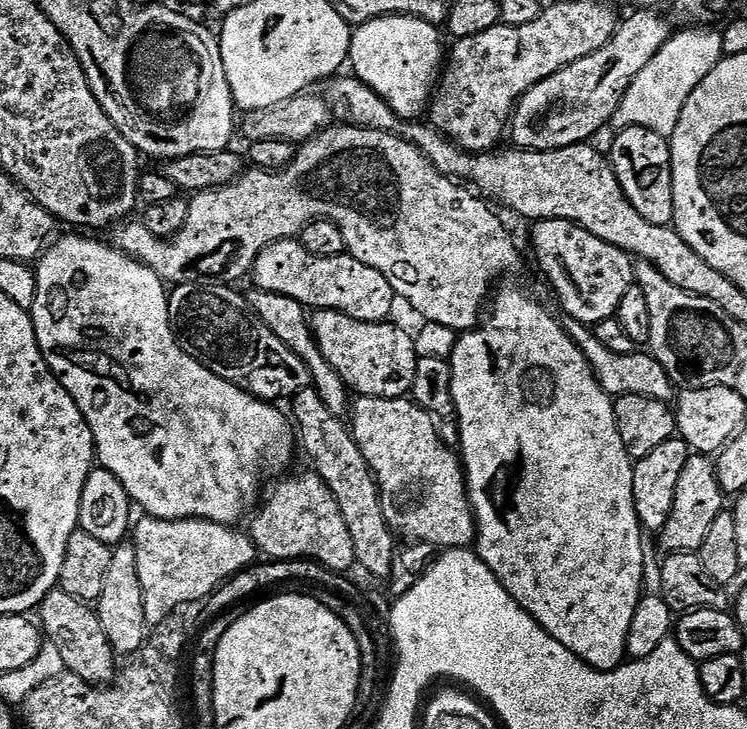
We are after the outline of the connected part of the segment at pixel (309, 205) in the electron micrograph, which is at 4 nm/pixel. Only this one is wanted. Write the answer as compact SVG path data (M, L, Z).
M329 126L319 136L299 145L293 160L278 172L248 170L226 186L195 193L188 200L189 213L186 216L186 226L182 226L182 230L178 230L178 234L172 239L159 240L154 234L150 234L150 230L146 230L143 222L125 223L119 229L121 232L117 234L116 240L114 239L115 247L119 248L121 252L125 252L127 256L135 258L139 264L145 264L147 268L154 270L154 274L158 274L158 278L168 286L194 284L200 281L236 282L232 280L240 280L243 276L247 277L251 273L252 267L256 265L258 254L262 250L266 250L266 246L270 246L275 240L290 240L299 237L300 232L311 220L329 220L334 222L334 226L338 226L338 230L342 230L342 242L347 255L353 256L358 262L362 262L374 270L378 270L378 274L387 278L397 297L401 301L405 300L421 316L421 321L450 327L457 334L472 331L481 323L480 311L483 308L485 311L486 301L493 295L494 289L497 287L496 280L502 279L507 272L516 272L520 268L520 252L516 249L516 240L504 229L504 224L500 221L499 216L501 213L487 199L477 195L471 187L453 180L451 176L442 175L409 140L403 140L395 132L379 132L373 128L357 128L355 126L336 127Z

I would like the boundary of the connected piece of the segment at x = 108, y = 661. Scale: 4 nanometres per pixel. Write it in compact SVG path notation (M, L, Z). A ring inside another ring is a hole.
M53 590L46 594L38 609L38 615L38 624L43 635L52 639L67 671L97 686L107 686L116 679L118 654L110 646L110 638L106 638L106 630L102 630L102 622L91 603L74 598L74 594Z

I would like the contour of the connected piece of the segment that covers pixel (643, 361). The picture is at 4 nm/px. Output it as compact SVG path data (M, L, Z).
M565 319L563 326L568 332L568 337L582 350L586 362L590 362L596 381L600 383L607 396L615 398L638 394L642 398L668 402L677 395L677 385L672 383L670 374L664 369L662 362L658 362L655 356L647 351L637 350L630 354L617 354L607 346L602 346L602 342L598 342L595 331L589 325L577 320Z

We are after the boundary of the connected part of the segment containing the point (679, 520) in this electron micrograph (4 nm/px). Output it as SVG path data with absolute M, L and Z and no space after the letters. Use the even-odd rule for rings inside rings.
M708 454L689 455L686 466L682 466L682 475L678 478L678 487L674 489L674 510L666 518L666 526L658 533L658 544L665 553L699 553L706 534L714 523L714 518L725 511L726 497L718 480L713 457Z

